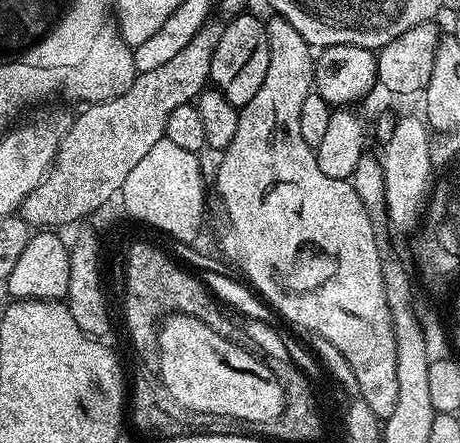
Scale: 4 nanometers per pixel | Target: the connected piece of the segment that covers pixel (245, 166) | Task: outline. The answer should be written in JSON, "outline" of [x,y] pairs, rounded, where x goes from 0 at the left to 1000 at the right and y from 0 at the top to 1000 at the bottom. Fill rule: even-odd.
{"outline":[[[589,36],[578,43],[580,79],[585,81],[585,153],[576,163],[576,190],[567,190],[567,201],[561,203],[550,226],[541,226],[541,235],[533,235],[520,248],[520,269],[515,271],[515,300],[507,307],[507,325],[498,325],[498,334],[483,350],[485,357],[476,366],[476,377],[467,384],[467,420],[463,411],[463,429],[476,436],[476,456],[485,463],[485,483],[493,490],[493,530],[485,537],[485,564],[522,600],[524,607],[537,616],[535,634],[543,639],[548,648],[559,657],[565,673],[583,686],[589,695],[602,702],[624,727],[635,727],[641,736],[652,736],[654,743],[667,745],[676,754],[693,754],[704,761],[707,767],[715,767],[741,795],[741,801],[750,804],[759,817],[763,833],[772,849],[776,849],[778,887],[800,907],[802,921],[811,926],[817,939],[826,948],[837,948],[846,939],[854,939],[854,919],[863,912],[863,767],[854,767],[854,731],[850,729],[850,716],[846,713],[846,686],[837,677],[837,641],[833,639],[833,589],[824,576],[824,562],[820,560],[820,542],[815,540],[815,517],[807,503],[807,490],[802,479],[793,479],[793,460],[785,460],[785,442],[776,442],[776,433],[763,420],[761,409],[750,404],[726,404],[717,397],[707,397],[707,391],[698,388],[696,372],[687,357],[687,341],[672,325],[663,325],[663,307],[654,307],[654,242],[659,242],[663,217],[672,217],[680,208],[685,190],[685,131],[680,129],[680,106],[667,97],[663,81],[654,81],[654,72],[646,72],[646,63],[637,63],[637,54],[628,54],[617,41],[604,36]]]}

